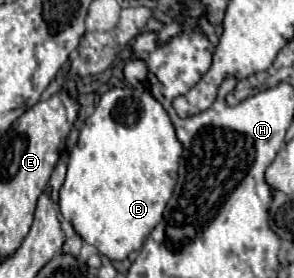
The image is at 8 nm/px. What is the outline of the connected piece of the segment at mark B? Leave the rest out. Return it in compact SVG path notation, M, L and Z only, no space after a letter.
M135 87L109 89L101 95L95 113L85 121L79 139L69 153L67 177L59 189L59 211L77 235L97 247L101 255L111 261L127 259L129 253L139 251L145 237L161 221L161 213L177 183L177 161L181 157L181 143L177 143L173 123L161 103L147 91Z

